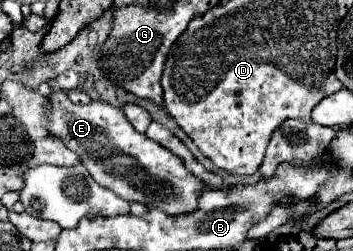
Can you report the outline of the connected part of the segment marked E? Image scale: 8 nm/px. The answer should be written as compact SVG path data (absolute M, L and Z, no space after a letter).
M51 96L51 106L51 132L59 136L67 148L79 154L81 164L87 166L95 182L113 190L119 198L127 202L141 202L169 216L177 216L193 212L199 196L209 190L201 178L193 176L185 168L185 162L179 156L149 140L145 134L139 134L119 108L107 102L75 106L67 96Z

